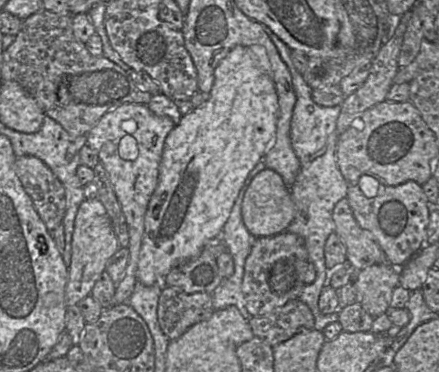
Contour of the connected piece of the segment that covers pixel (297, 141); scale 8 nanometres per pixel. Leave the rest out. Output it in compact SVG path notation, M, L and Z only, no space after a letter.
M266 28L270 39L275 44L282 60L288 66L291 75L296 104L291 120L290 138L292 148L300 160L300 170L296 180L290 188L292 200L295 204L295 216L285 231L301 236L305 241L309 260L316 269L316 278L313 283L306 284L299 299L311 309L315 318L314 329L323 331L330 323L339 318L340 307L332 314L324 315L319 310L319 297L331 270L325 266L324 247L331 233L335 232L333 209L336 203L347 197L348 182L343 177L337 164L337 120L341 112L341 105L324 107L312 100L313 89L303 78L303 74L296 69L291 49L269 28Z

